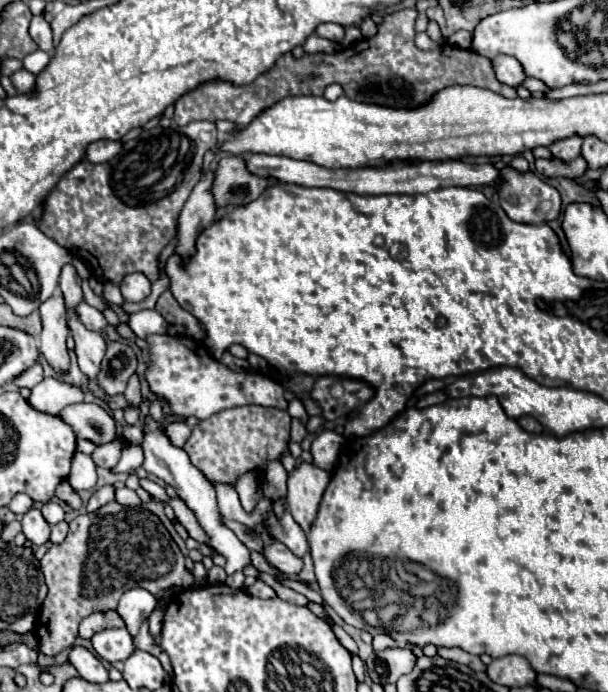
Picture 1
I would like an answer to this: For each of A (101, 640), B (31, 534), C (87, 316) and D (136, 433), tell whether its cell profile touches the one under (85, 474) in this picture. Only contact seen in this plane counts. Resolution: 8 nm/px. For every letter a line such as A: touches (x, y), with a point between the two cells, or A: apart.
A: apart
B: apart
C: apart
D: apart

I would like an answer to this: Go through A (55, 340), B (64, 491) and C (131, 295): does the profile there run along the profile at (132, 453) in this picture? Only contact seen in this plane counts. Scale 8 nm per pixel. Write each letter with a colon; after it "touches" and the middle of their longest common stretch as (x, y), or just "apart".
A: apart
B: apart
C: apart

